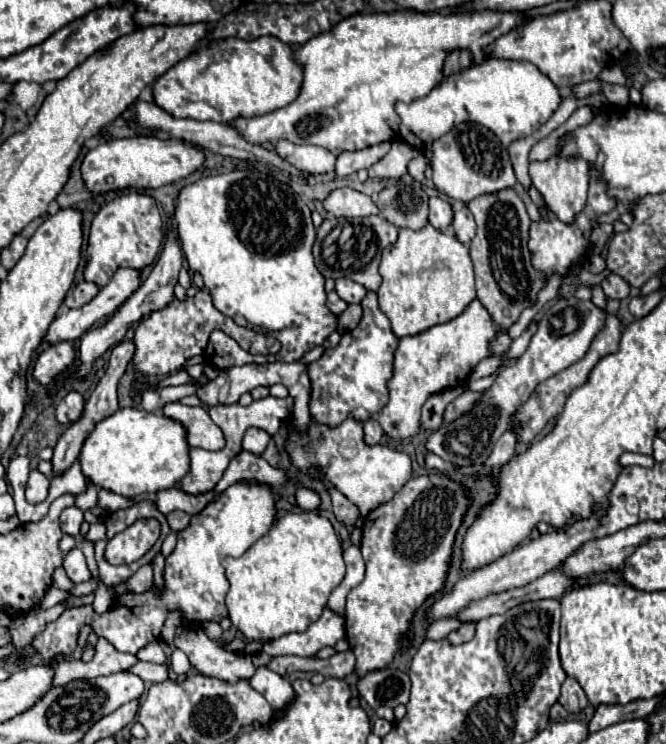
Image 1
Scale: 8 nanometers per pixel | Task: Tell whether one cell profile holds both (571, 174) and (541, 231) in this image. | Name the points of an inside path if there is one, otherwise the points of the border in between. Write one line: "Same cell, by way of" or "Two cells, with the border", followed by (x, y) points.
Two cells, with the border (547, 207), (561, 221), (564, 221), (565, 223), (572, 223), (573, 219), (577, 216), (577, 213), (580, 213), (585, 208), (587, 202), (590, 164)

